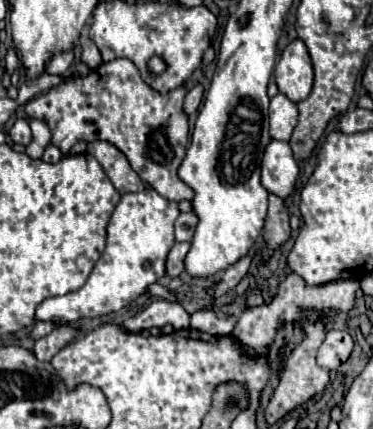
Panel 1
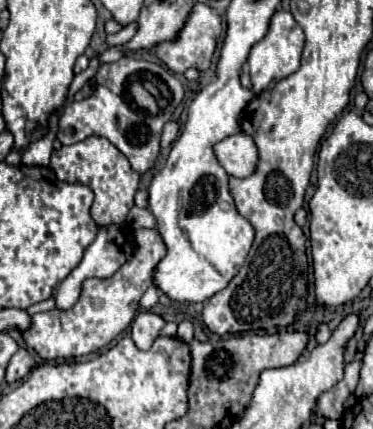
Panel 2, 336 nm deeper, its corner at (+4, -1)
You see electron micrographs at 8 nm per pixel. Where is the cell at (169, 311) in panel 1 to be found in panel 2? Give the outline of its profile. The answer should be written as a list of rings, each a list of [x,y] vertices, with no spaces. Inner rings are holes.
[[[139,312],[131,324],[131,338],[139,350],[149,350],[163,326],[165,326],[165,320],[161,316],[153,312]]]

